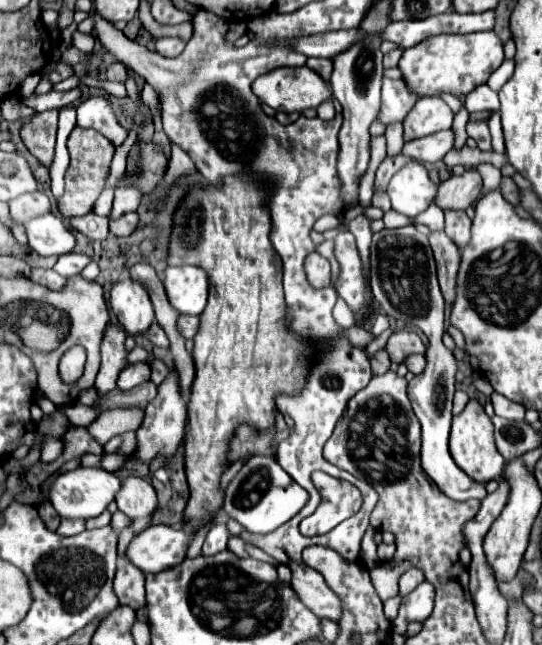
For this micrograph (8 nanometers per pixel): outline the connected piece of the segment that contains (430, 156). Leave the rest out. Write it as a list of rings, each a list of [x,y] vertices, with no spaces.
[[[441,131],[441,133],[433,133],[421,139],[413,139],[413,141],[405,141],[401,155],[411,157],[419,163],[437,163],[443,159],[443,155],[453,147],[453,131]]]

